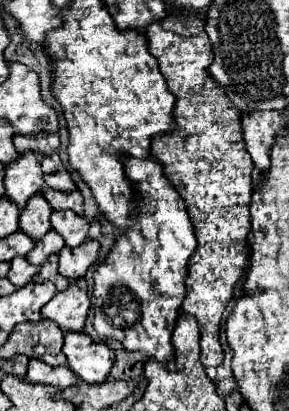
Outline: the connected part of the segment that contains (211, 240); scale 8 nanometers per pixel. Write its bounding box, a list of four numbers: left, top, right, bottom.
[146,18,252,366]

